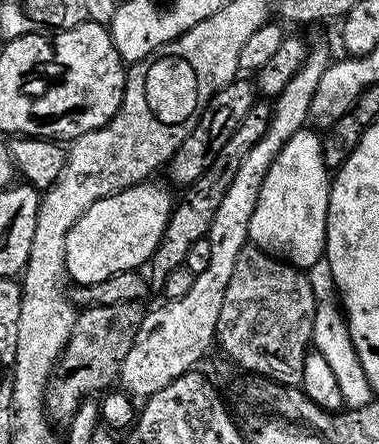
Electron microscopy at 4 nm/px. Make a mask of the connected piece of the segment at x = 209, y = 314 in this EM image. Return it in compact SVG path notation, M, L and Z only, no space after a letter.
M312 46L301 69L293 73L289 85L285 85L280 95L274 96L271 124L265 131L265 137L261 137L261 141L249 149L249 157L241 161L241 169L237 169L233 177L233 185L229 185L217 213L213 213L213 225L208 229L206 238L209 241L209 266L195 275L185 297L160 302L160 307L144 314L133 341L133 349L129 349L119 370L118 382L128 395L146 397L165 389L165 385L192 370L198 364L195 362L213 347L217 317L221 317L221 304L225 301L225 288L233 278L233 269L237 266L241 249L248 246L249 221L253 221L253 209L257 209L257 197L265 185L265 175L269 173L273 161L277 161L277 153L281 153L285 141L308 126L313 93L317 93L317 84L321 82L321 77L325 77L325 69L332 62L333 55L325 48Z

